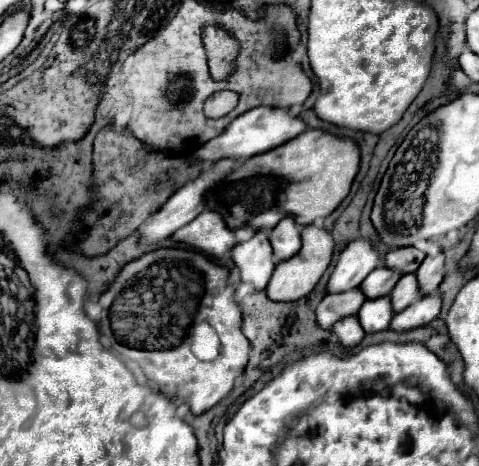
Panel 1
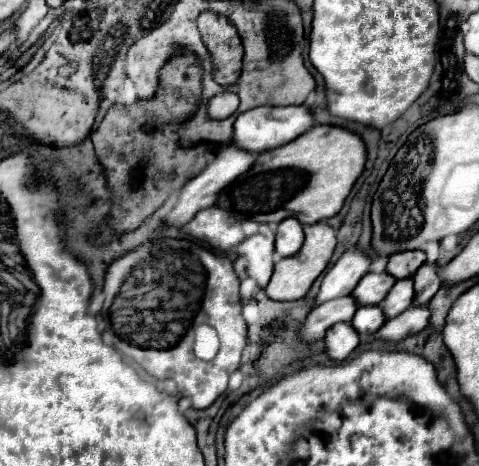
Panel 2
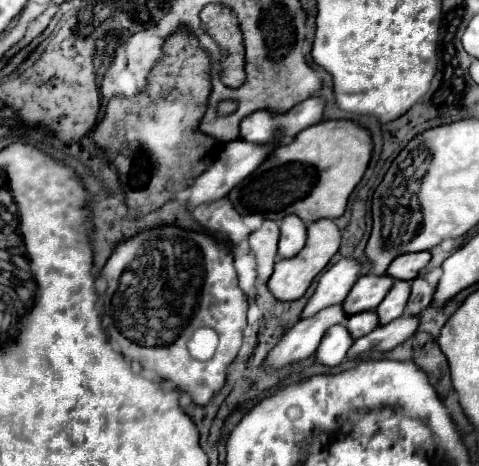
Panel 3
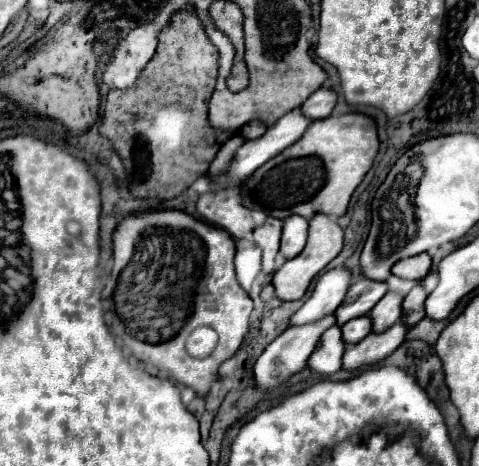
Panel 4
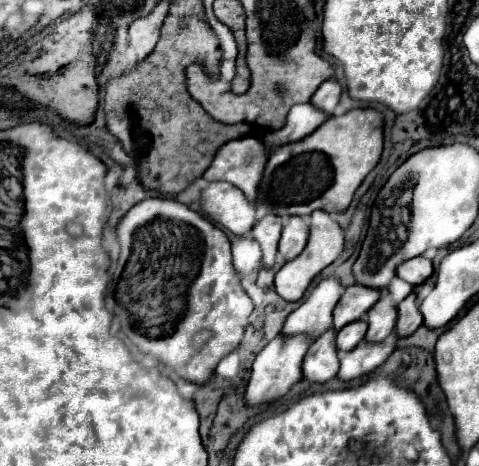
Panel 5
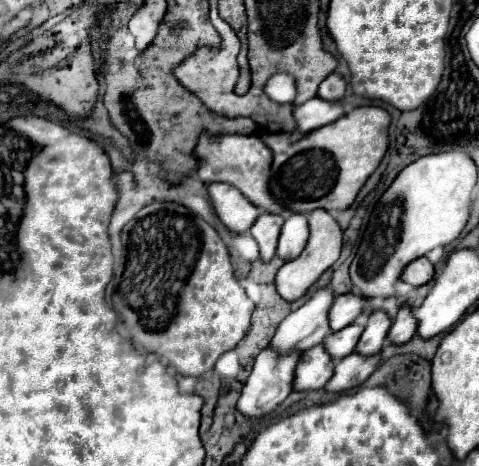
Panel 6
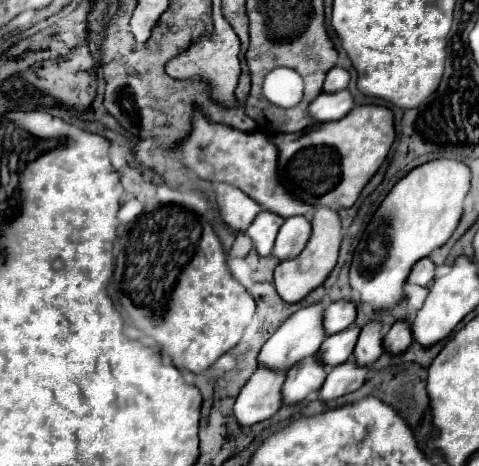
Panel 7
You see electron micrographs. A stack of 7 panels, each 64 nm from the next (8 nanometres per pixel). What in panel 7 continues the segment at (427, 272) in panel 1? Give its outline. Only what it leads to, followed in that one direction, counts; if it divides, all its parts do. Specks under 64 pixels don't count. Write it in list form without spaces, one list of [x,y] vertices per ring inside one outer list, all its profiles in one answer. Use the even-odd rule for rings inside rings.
[[[396,320],[390,332],[384,336],[384,346],[392,354],[404,352],[412,342],[412,328],[408,320]]]

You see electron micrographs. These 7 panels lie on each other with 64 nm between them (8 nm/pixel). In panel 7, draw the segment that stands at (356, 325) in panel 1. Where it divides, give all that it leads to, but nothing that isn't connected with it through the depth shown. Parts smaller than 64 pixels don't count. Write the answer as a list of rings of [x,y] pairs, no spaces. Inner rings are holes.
[[[316,354],[300,360],[292,370],[288,370],[288,378],[282,388],[284,404],[294,404],[304,400],[310,392],[318,392],[328,376],[328,368],[316,360]]]

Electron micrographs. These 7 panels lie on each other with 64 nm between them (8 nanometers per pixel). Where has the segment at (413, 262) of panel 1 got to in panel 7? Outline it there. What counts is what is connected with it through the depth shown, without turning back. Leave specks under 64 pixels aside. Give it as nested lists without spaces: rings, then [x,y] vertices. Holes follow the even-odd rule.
[[[424,258],[424,260],[418,260],[414,266],[412,266],[412,272],[408,276],[408,284],[418,284],[418,286],[428,286],[430,280],[434,278],[434,264]]]

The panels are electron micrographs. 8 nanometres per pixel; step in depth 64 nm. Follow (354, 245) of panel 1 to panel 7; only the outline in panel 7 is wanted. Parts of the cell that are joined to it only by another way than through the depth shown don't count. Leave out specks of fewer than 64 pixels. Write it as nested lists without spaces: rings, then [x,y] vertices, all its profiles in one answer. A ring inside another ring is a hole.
[[[316,302],[310,304],[298,312],[294,312],[288,320],[284,320],[284,324],[280,324],[280,328],[268,338],[268,342],[262,346],[258,360],[270,368],[292,368],[296,362],[300,362],[302,358],[318,352],[326,332],[322,328],[322,316],[324,316],[324,308],[326,302]]]

